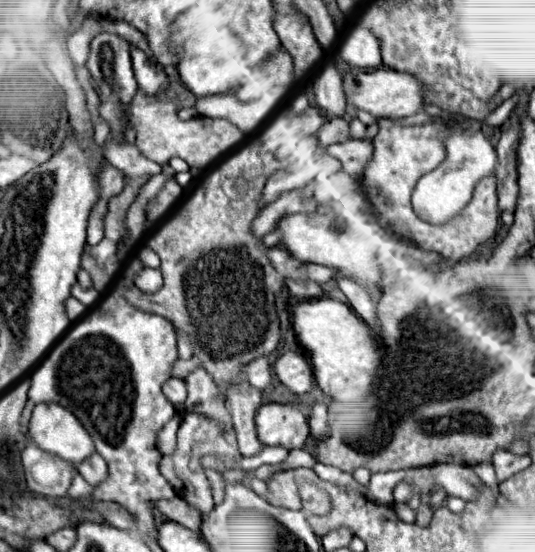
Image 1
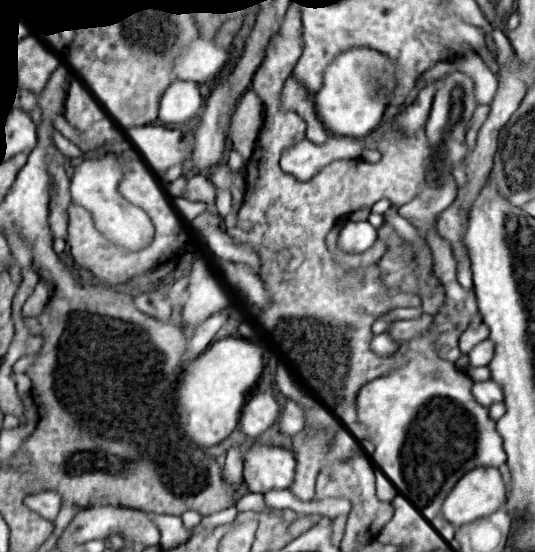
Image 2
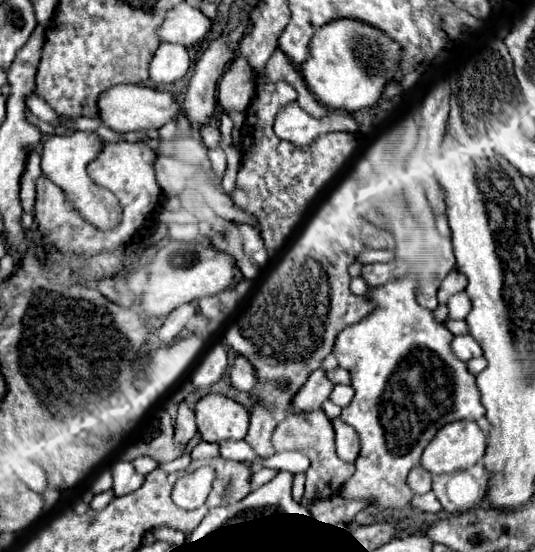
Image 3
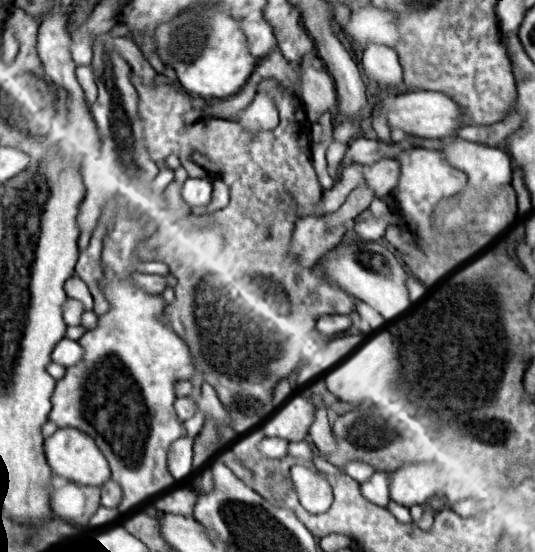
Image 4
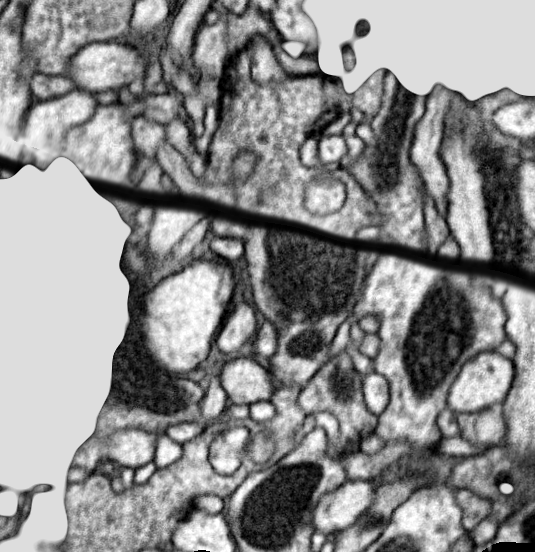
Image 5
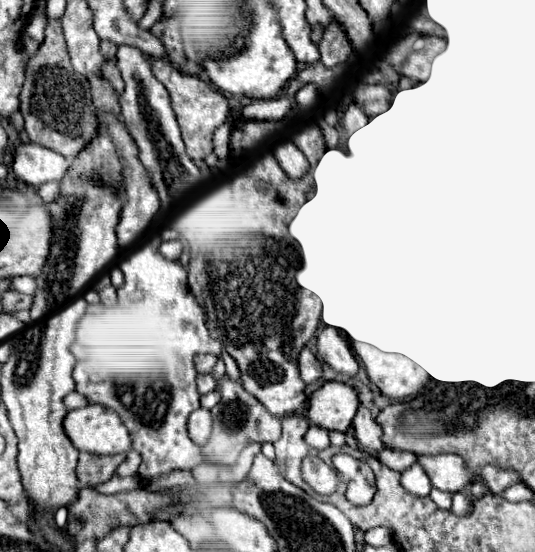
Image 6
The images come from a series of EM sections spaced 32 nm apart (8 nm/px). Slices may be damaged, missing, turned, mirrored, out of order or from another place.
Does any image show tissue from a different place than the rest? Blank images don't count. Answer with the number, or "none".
none

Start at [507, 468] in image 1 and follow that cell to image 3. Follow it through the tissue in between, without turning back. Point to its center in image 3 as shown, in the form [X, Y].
[33, 476]

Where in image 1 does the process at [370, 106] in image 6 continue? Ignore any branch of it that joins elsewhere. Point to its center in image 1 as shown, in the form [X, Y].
[333, 131]

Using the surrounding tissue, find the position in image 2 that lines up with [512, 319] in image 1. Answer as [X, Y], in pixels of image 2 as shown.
[57, 343]

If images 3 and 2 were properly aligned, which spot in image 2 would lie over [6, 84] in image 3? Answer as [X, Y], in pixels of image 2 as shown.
[37, 110]

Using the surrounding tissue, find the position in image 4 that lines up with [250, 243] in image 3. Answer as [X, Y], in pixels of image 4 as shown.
[304, 235]

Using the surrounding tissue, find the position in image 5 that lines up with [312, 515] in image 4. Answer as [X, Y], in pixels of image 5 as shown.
[229, 476]

